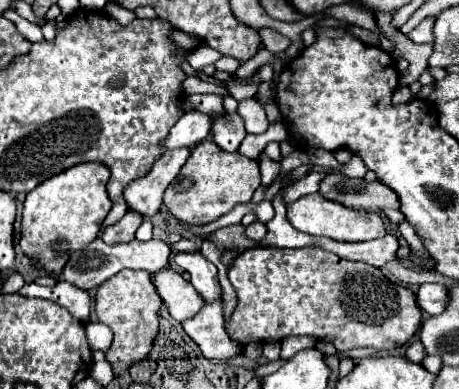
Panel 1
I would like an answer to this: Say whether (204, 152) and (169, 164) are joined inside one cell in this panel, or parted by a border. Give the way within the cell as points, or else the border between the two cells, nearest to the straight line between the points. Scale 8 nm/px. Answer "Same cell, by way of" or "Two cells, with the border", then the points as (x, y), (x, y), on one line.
Two cells, with the border (164, 208), (164, 192), (172, 183), (172, 180), (178, 177), (182, 166), (191, 154), (191, 149)

